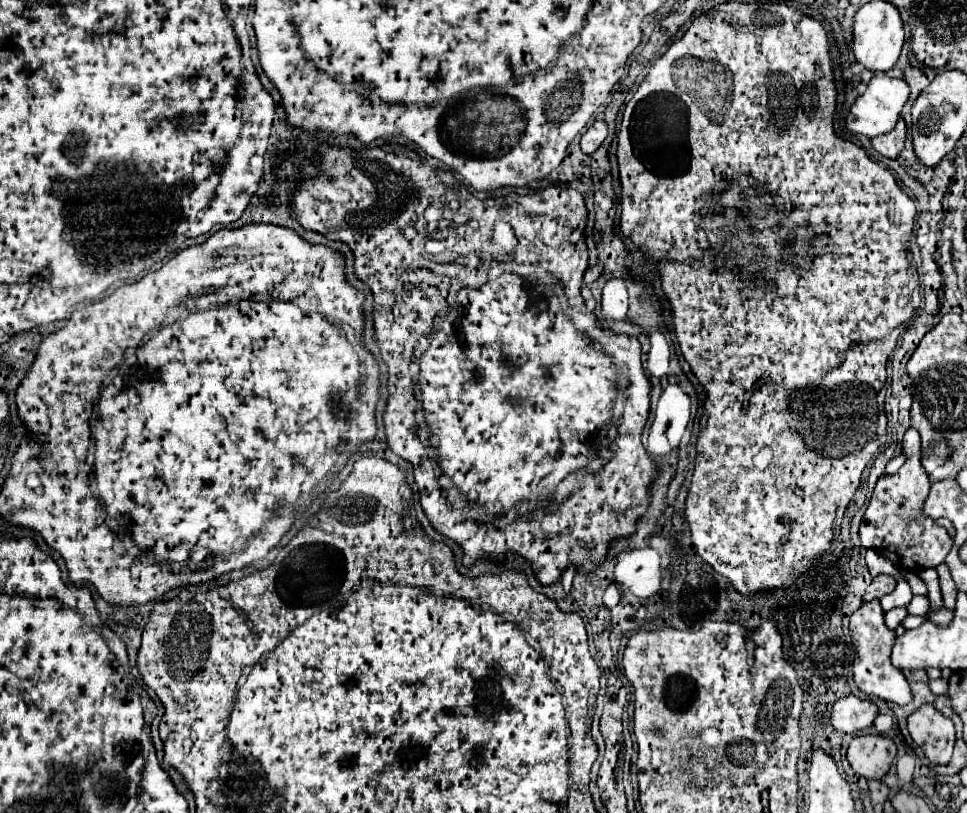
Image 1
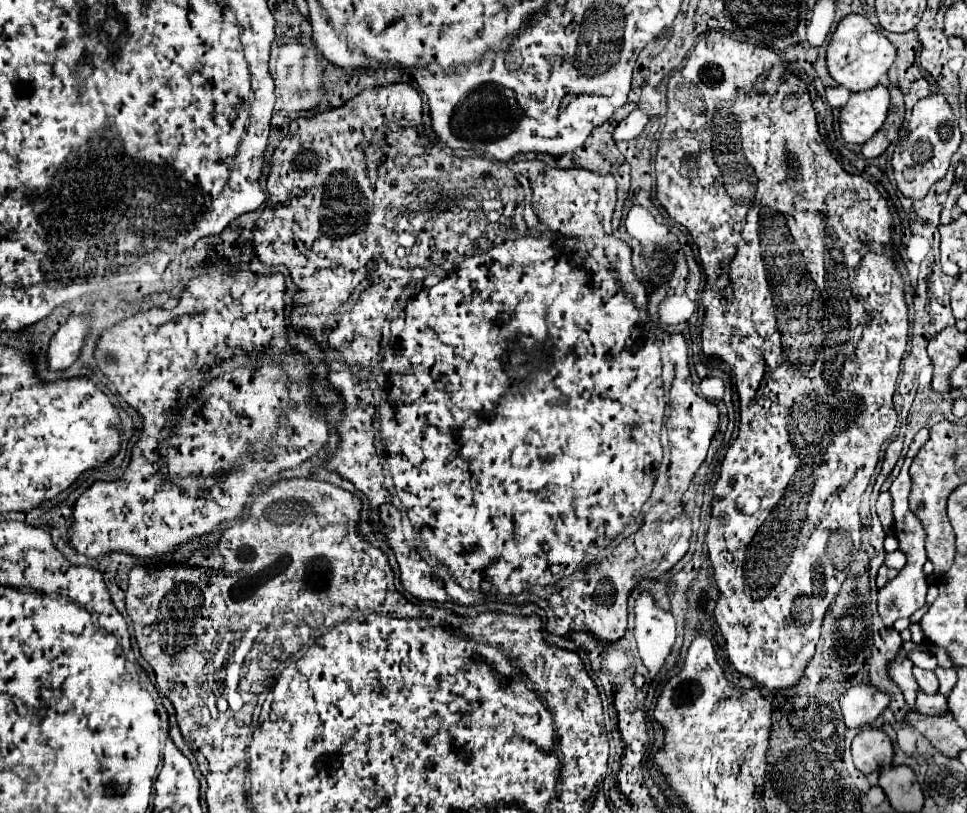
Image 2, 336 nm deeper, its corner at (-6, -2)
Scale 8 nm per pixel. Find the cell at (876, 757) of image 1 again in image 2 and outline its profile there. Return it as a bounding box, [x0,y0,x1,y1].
[853,728,893,774]

